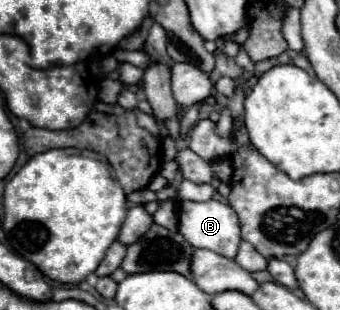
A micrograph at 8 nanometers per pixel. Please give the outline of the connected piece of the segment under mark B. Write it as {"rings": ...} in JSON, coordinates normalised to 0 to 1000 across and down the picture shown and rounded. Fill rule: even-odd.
{"rings":[[[615,642],[603,655],[532,648],[526,655],[526,752],[574,803],[615,803],[674,835],[697,823],[697,797],[709,784],[709,739],[697,713],[697,687],[668,655],[650,655],[638,642]]]}

